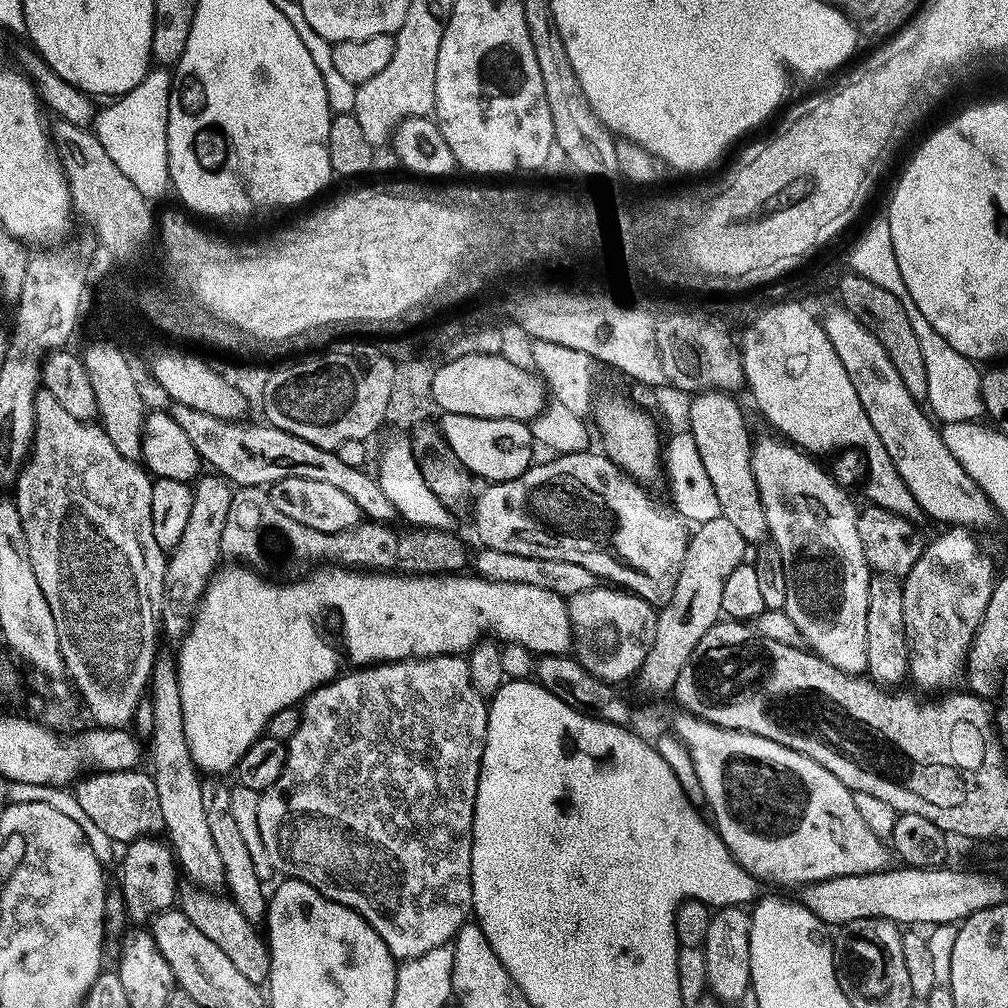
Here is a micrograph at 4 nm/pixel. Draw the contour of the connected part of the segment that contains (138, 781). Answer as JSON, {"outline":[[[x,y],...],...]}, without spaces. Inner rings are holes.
{"outline":[[[100,770],[95,774],[97,776],[85,775],[75,785],[74,795],[78,806],[82,806],[82,810],[94,818],[94,822],[98,822],[98,827],[106,830],[111,840],[131,842],[147,837],[148,827],[161,823],[158,792],[153,779],[147,775],[136,777],[136,774],[125,774],[123,771]]]}

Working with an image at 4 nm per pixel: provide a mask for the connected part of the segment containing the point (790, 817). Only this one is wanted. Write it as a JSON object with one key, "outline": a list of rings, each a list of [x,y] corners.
{"outline":[[[733,753],[721,765],[721,797],[733,822],[749,835],[769,842],[788,839],[800,832],[808,807],[811,807],[811,789],[799,772],[779,761],[743,753]]]}

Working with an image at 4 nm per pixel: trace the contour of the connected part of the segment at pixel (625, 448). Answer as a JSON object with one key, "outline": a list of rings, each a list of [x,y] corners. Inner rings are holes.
{"outline":[[[612,396],[595,405],[596,428],[600,431],[600,440],[604,443],[603,455],[624,471],[625,476],[634,480],[649,482],[648,480],[661,479],[662,476],[662,438],[656,434],[656,424],[651,420],[649,413],[637,410],[631,399],[619,400]]]}

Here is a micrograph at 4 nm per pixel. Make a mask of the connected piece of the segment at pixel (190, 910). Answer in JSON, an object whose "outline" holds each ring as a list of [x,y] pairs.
{"outline":[[[196,886],[189,888],[189,892],[181,891],[178,896],[179,907],[186,914],[186,918],[190,918],[190,922],[194,922],[194,926],[198,926],[198,930],[202,930],[202,934],[206,934],[206,938],[210,938],[210,942],[214,942],[214,946],[218,946],[218,950],[222,950],[226,958],[230,958],[242,978],[250,978],[254,985],[263,985],[268,979],[270,954],[265,937],[256,933],[257,925],[241,916],[240,909],[227,895],[214,896],[218,894]]]}

